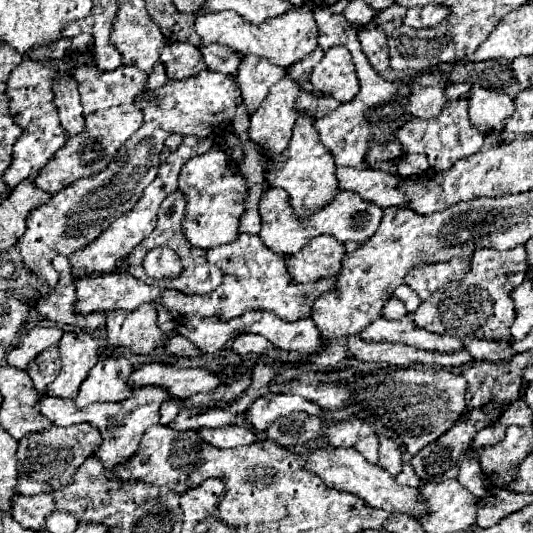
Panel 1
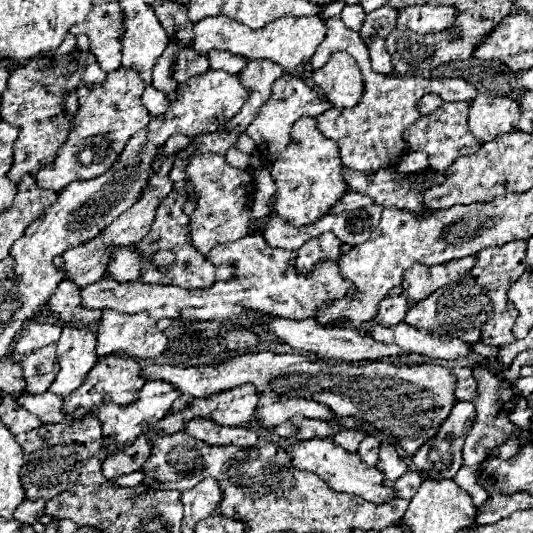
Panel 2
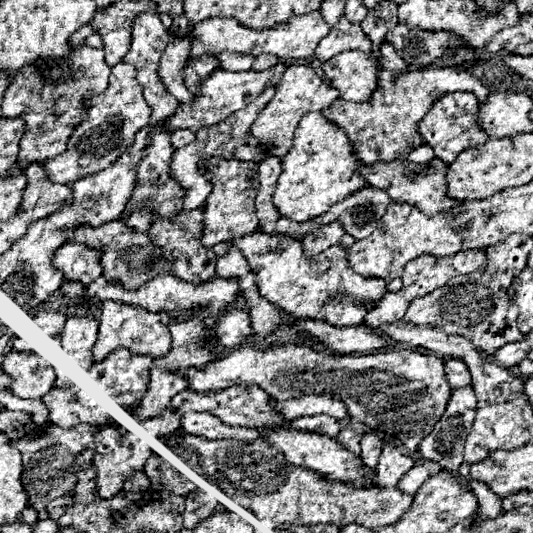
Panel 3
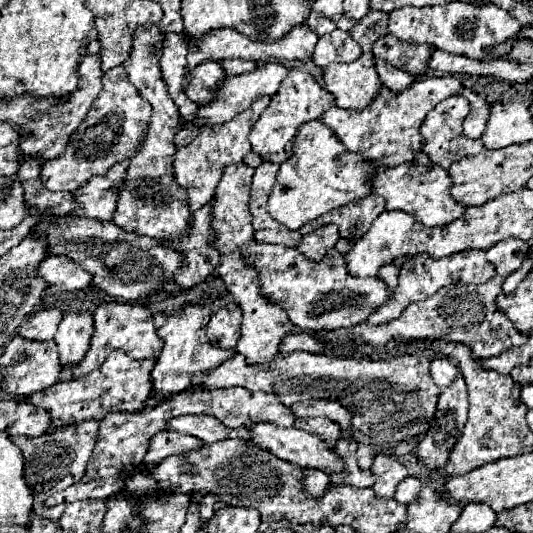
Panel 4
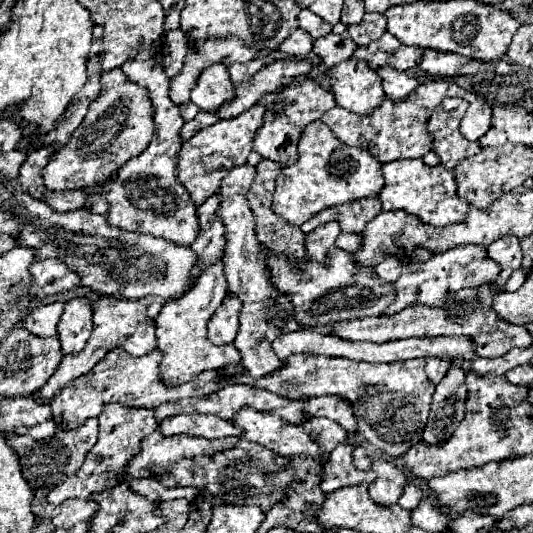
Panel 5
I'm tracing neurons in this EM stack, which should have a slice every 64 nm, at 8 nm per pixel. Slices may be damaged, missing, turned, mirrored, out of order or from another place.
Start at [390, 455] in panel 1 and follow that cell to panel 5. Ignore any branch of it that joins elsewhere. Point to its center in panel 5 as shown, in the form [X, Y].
[389, 487]

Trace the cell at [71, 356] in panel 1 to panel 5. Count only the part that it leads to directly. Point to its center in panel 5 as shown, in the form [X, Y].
[75, 327]

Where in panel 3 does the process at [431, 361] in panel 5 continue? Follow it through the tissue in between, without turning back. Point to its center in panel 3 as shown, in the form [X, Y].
[456, 372]

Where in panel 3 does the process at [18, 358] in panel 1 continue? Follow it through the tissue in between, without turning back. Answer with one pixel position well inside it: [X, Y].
[46, 324]

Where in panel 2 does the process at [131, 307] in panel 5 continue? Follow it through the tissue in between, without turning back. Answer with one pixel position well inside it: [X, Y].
[133, 334]

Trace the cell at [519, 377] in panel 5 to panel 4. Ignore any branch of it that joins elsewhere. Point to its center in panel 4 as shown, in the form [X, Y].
[527, 374]

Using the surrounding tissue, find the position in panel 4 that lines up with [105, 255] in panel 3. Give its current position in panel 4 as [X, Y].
[100, 262]

